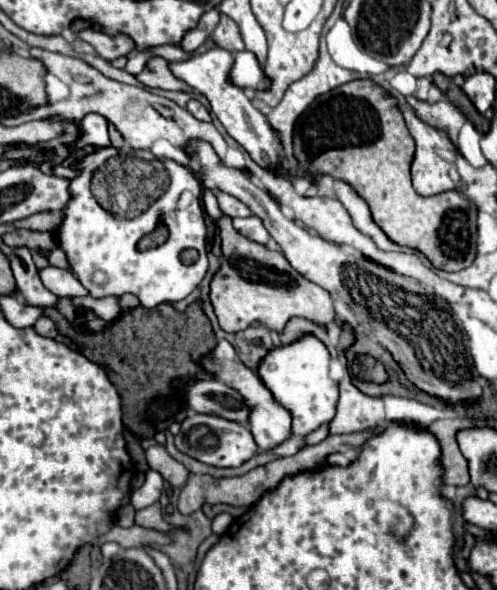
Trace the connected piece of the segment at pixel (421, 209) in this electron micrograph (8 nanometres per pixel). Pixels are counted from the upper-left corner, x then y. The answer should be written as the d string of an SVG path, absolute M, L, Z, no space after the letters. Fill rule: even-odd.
M353 81L317 97L295 125L293 153L299 167L305 171L305 177L317 179L321 175L331 175L333 179L349 183L357 195L367 201L371 217L383 233L397 245L421 251L435 269L461 271L473 263L477 241L477 207L473 207L473 203L469 203L469 199L465 199L459 191L447 191L433 197L421 197L415 193L411 185L411 163L415 157L413 137L409 135L403 115L397 109L397 101L387 97L387 93L375 83Z

